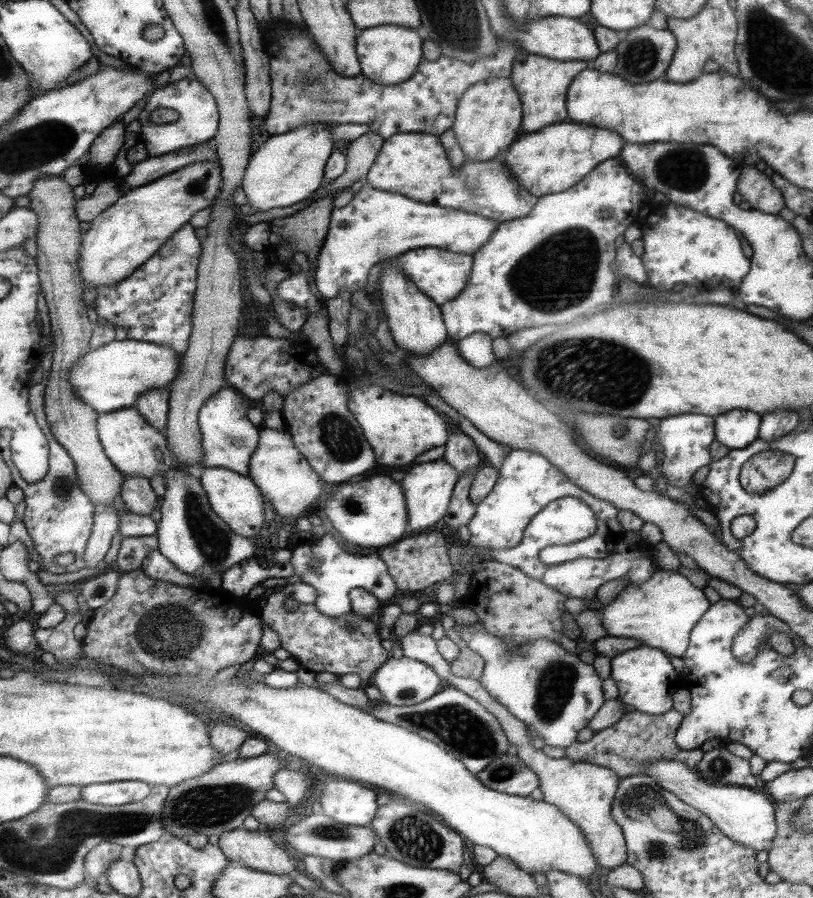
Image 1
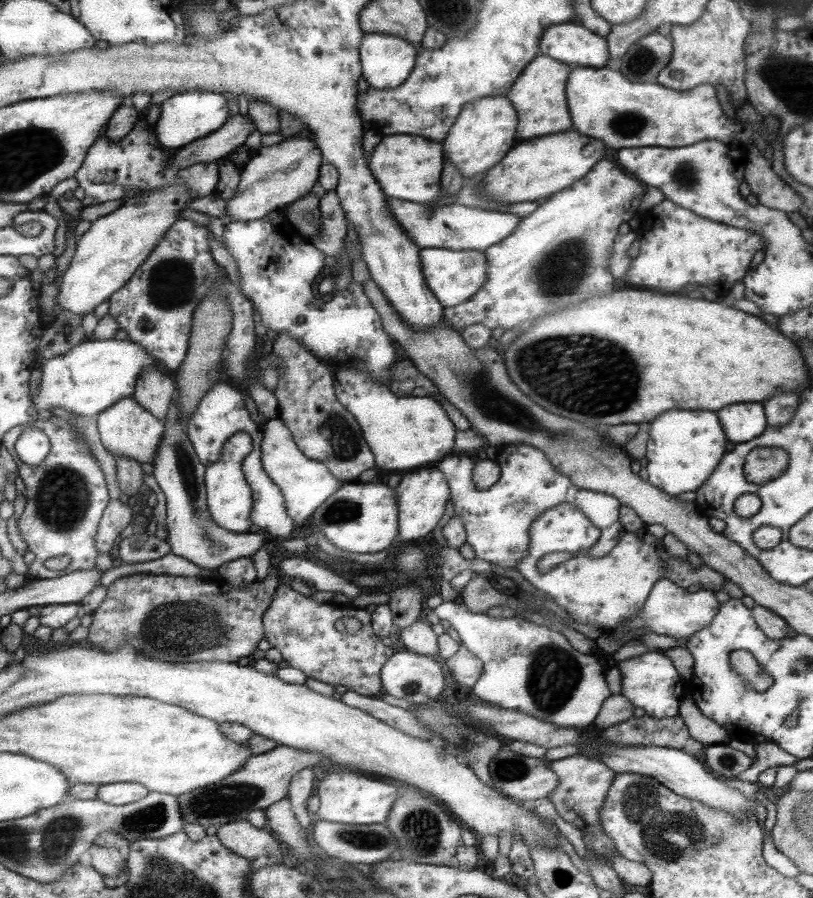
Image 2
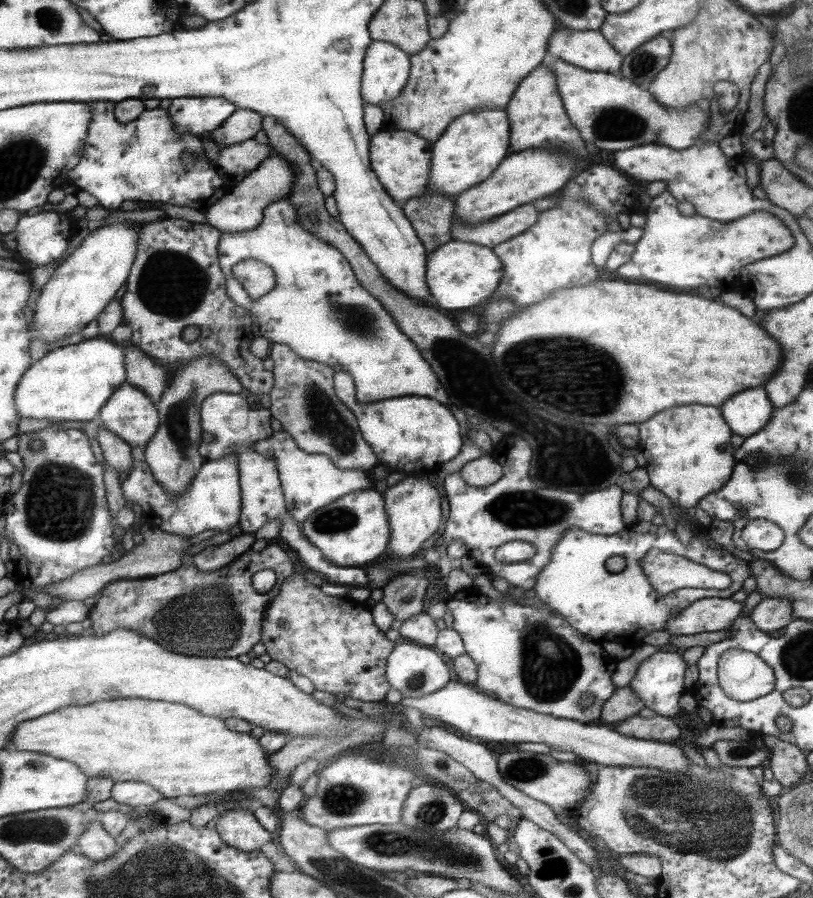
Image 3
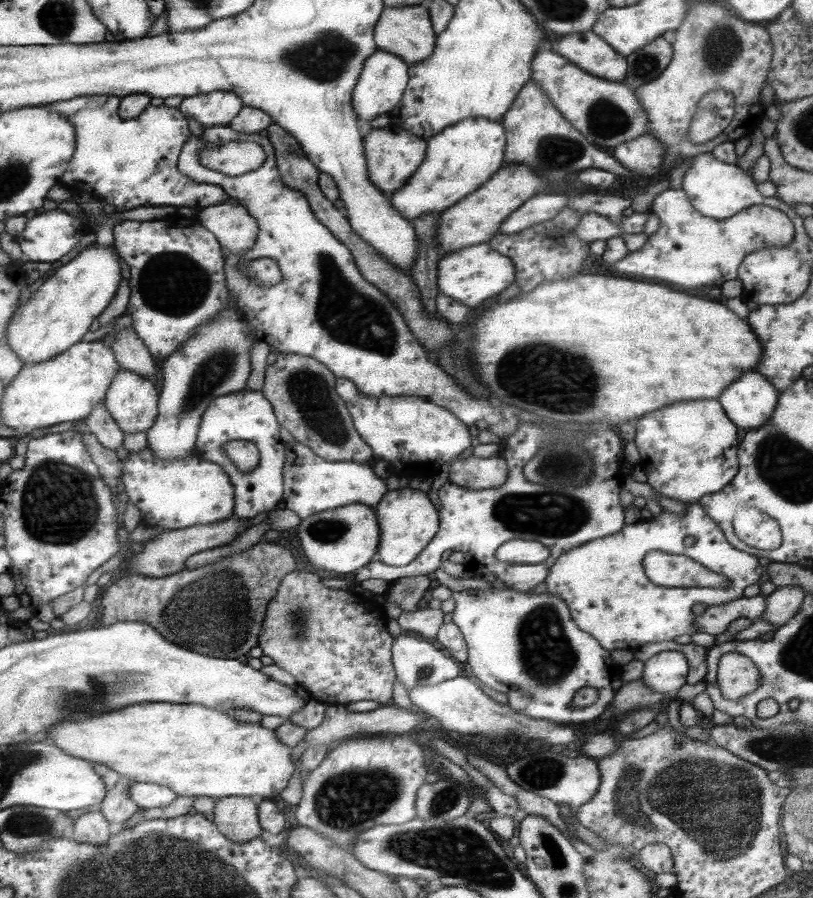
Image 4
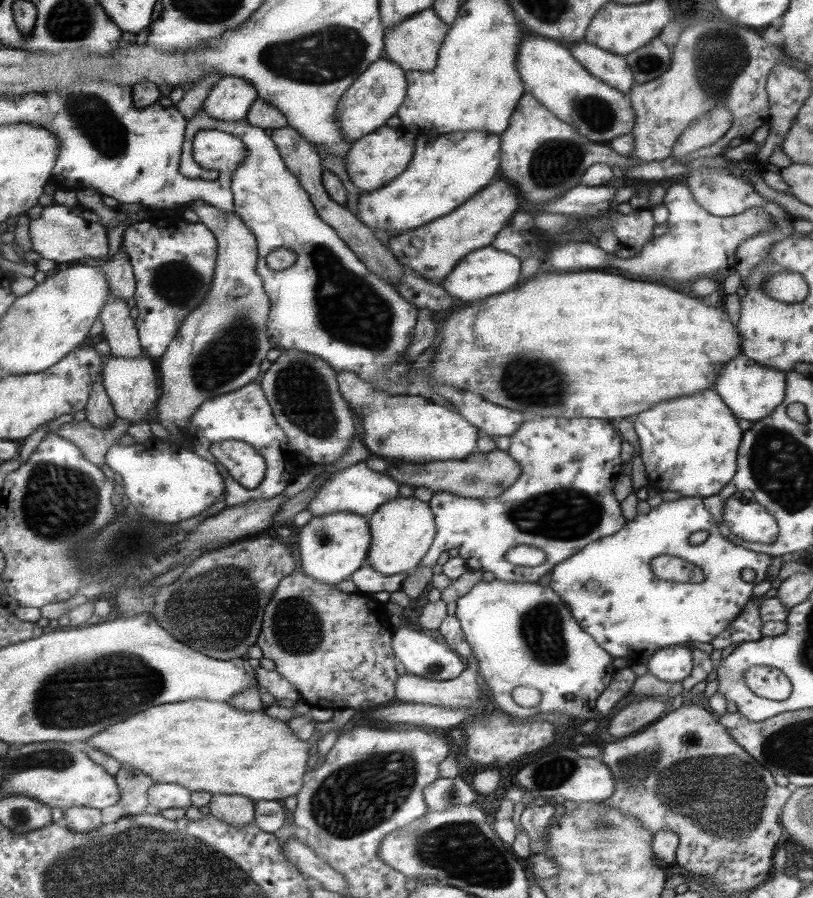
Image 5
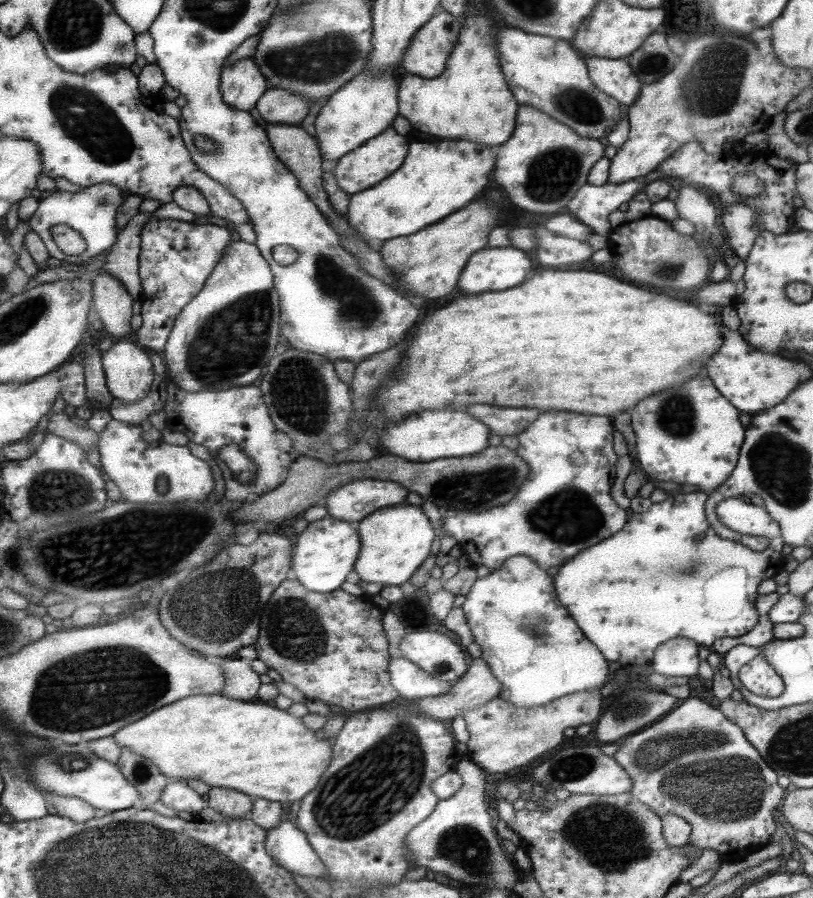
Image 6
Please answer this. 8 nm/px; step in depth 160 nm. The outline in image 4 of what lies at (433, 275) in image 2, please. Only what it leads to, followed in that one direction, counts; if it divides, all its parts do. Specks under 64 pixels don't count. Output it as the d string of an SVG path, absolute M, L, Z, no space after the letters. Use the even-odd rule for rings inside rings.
M486 242L460 248L457 252L446 252L436 262L438 292L473 308L513 282L513 267L509 257L495 252Z

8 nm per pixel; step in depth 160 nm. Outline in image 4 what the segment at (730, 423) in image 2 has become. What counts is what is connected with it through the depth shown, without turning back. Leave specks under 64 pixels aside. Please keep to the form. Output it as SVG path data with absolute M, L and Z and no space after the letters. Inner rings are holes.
M747 372L719 396L719 404L723 404L726 415L739 429L755 429L770 420L778 396L777 388L761 374Z

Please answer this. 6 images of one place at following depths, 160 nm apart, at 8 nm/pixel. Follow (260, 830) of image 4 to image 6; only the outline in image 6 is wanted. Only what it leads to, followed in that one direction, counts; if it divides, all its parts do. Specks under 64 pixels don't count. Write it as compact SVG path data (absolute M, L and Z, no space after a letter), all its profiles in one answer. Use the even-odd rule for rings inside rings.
M212 788L208 798L208 806L223 817L243 819L254 810L254 801L254 798L238 790Z

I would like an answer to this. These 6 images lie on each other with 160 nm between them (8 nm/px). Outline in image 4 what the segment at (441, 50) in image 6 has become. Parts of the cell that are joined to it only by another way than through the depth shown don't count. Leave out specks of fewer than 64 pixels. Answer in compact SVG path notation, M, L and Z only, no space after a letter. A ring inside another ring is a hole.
M426 5L385 8L374 26L373 39L377 50L393 53L410 66L428 58L434 52L437 34L434 32Z

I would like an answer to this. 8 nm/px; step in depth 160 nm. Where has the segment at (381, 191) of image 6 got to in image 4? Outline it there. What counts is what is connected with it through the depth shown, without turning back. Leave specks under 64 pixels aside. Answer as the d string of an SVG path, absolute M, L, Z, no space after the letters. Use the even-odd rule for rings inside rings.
M475 117L459 120L458 123L439 131L439 136L427 140L427 160L395 194L388 197L389 204L411 222L416 216L427 212L443 213L454 207L464 196L477 191L487 183L503 164L503 146L506 132L499 122Z

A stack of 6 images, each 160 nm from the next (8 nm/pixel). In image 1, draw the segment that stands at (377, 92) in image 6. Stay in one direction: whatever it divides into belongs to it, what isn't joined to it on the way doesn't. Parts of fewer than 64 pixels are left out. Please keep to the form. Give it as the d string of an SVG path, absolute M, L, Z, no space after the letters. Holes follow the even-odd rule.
M379 25L360 29L357 33L356 52L361 64L360 73L375 84L394 85L409 80L422 62L423 40L415 29L403 25Z

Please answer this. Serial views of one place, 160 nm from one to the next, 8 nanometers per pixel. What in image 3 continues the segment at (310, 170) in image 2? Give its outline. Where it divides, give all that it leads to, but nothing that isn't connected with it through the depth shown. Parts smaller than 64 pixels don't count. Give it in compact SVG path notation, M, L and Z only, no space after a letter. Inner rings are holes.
M274 152L269 160L265 160L241 184L235 185L223 199L214 203L205 214L207 223L218 228L224 237L242 237L243 233L255 230L264 221L265 210L269 205L288 200L294 191L294 186L295 168L291 166L289 160L277 156Z

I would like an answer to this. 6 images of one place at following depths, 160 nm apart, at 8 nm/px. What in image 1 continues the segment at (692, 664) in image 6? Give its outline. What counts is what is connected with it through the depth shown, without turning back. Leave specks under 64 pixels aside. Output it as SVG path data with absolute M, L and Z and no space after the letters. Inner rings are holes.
M644 645L617 654L611 659L610 678L619 690L616 697L619 702L633 706L637 712L650 715L662 715L670 711L673 694L688 687L685 677L675 673L663 652Z

